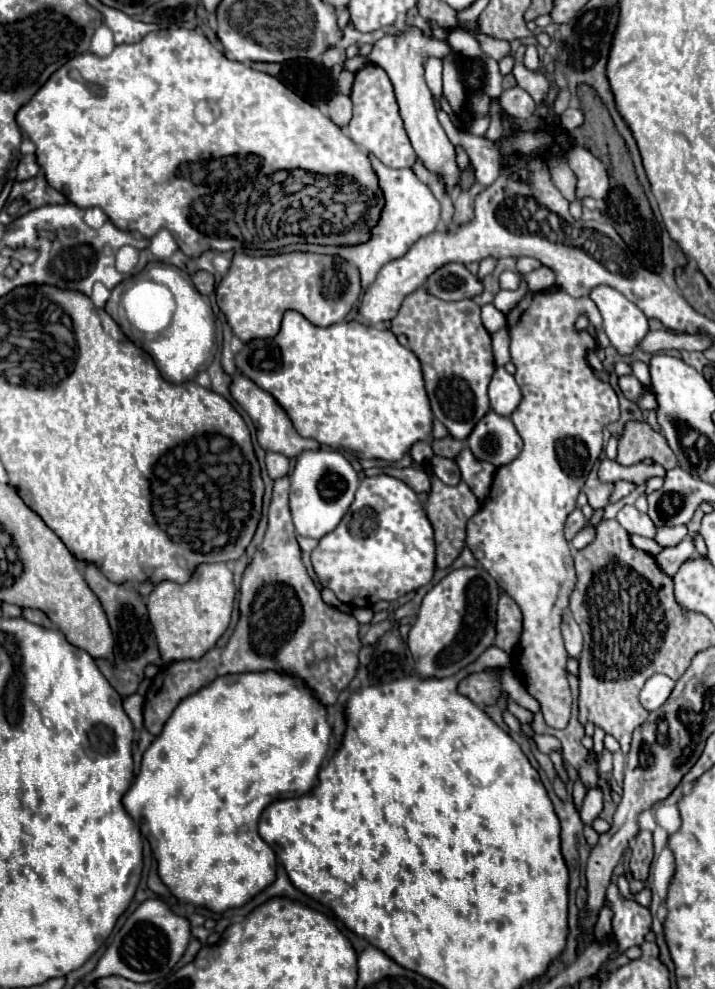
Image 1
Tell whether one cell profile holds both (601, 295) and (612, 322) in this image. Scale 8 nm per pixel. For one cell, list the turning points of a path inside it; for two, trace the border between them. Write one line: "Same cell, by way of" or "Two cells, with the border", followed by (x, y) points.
Same cell, by way of (611, 299)

